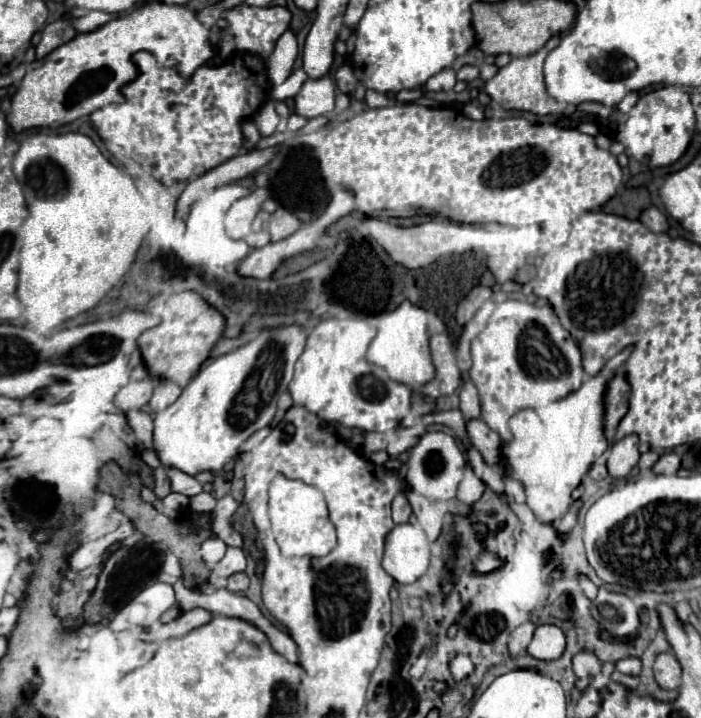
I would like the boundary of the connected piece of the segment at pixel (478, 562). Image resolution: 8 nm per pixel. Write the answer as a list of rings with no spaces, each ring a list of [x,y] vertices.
[[[483,551],[483,553],[475,559],[475,563],[473,563],[473,571],[475,571],[475,573],[481,573],[481,575],[487,575],[487,573],[499,569],[499,567],[503,567],[503,559],[501,559],[499,555],[491,553],[491,551]]]

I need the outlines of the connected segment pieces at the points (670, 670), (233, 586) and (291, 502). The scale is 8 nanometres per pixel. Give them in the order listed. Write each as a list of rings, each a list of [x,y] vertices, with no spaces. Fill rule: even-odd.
[[[671,651],[661,653],[657,657],[653,665],[653,673],[655,673],[657,685],[663,689],[677,689],[681,685],[681,665]]]
[[[237,573],[237,575],[231,575],[227,579],[227,589],[231,593],[239,593],[239,591],[245,591],[249,587],[249,577],[245,573]]]
[[[277,475],[269,485],[269,519],[277,545],[285,551],[285,557],[325,557],[337,545],[335,527],[329,521],[327,503],[321,491],[315,487]]]

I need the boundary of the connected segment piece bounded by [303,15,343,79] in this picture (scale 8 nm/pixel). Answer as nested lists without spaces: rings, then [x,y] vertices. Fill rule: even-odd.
[[[335,17],[335,29],[331,31],[331,27],[311,27],[307,41],[305,41],[305,49],[303,49],[303,69],[311,79],[319,79],[323,75],[327,75],[327,71],[331,69],[333,63],[333,45],[339,37],[339,31],[343,27],[341,17]]]

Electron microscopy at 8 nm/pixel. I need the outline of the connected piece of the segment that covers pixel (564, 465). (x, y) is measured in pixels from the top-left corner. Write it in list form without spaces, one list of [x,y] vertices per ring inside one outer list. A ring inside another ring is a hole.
[[[633,345],[619,351],[605,367],[587,381],[581,383],[577,391],[571,391],[567,397],[549,403],[545,413],[535,409],[523,409],[509,419],[511,441],[501,443],[501,463],[499,471],[503,477],[521,483],[525,489],[527,505],[535,517],[543,523],[553,523],[569,511],[571,493],[583,481],[583,475],[589,471],[587,463],[595,463],[601,457],[609,443],[605,437],[605,391],[607,383],[613,379],[617,367],[621,367],[631,355]],[[525,463],[533,463],[525,469]]]

